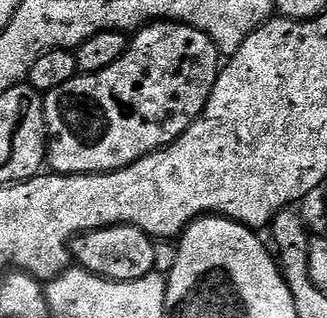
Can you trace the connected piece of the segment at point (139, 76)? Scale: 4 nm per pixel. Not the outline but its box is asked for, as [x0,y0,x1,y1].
[43,21,222,173]

